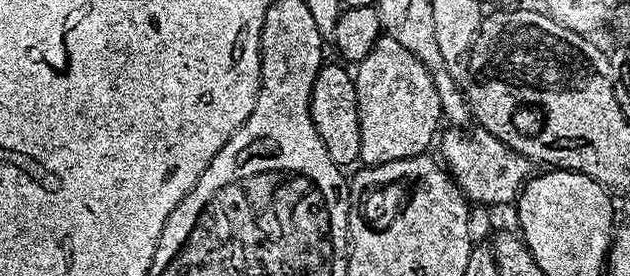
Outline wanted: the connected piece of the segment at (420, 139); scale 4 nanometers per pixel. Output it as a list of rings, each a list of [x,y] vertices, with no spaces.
[[[378,37],[375,48],[367,52],[363,61],[356,63],[353,83],[359,108],[359,159],[365,166],[382,166],[388,162],[402,162],[404,158],[416,158],[424,155],[432,142],[434,145],[439,134],[437,125],[443,122],[435,80],[429,69],[411,52],[407,52],[399,40]]]

